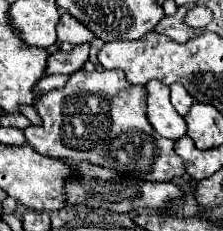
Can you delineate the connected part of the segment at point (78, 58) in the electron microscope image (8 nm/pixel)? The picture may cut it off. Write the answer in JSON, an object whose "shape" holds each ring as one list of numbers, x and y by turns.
{"shape":[[81,44,71,52,57,50,47,58,47,70,45,74,73,74,75,70,81,70,85,60,89,58,89,44]]}

